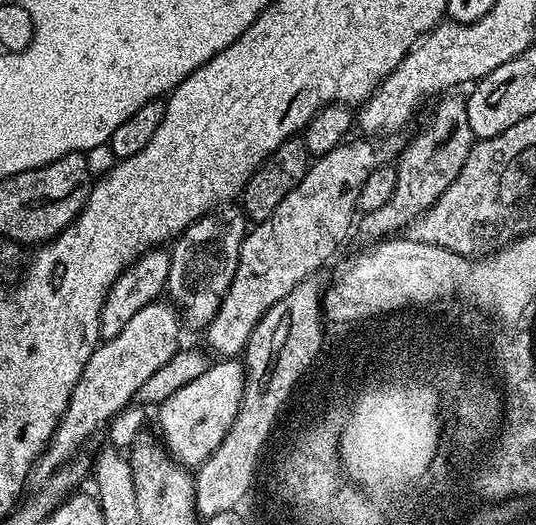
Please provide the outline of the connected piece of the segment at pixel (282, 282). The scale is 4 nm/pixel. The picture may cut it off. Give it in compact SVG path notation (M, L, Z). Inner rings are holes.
M347 140L332 152L315 157L308 172L284 200L280 200L276 212L257 223L247 233L240 250L240 264L228 292L222 297L216 316L204 331L205 345L218 356L238 356L245 351L259 320L268 308L296 284L307 281L341 248L355 229L358 201L364 182L372 172L387 161L381 141Z

